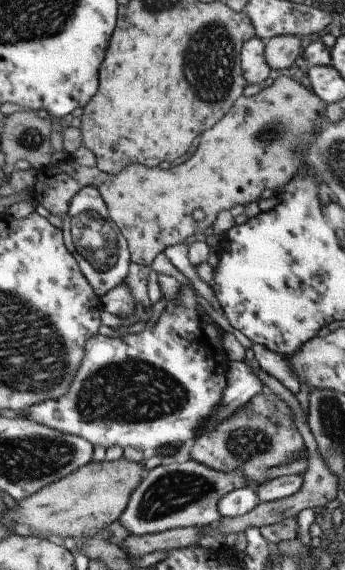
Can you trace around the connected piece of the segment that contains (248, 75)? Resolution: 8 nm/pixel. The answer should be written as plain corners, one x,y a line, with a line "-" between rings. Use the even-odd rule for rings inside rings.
251,38
241,44
239,62
241,76
246,84
262,84
268,78
270,71
265,58
263,58
264,40

